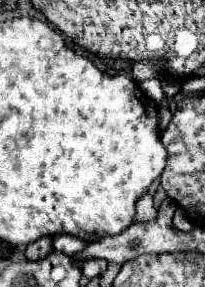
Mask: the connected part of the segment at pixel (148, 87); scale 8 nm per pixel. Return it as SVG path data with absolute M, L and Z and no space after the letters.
M150 79L150 81L144 81L140 83L140 89L146 97L150 97L154 103L164 103L166 101L166 93L162 89L162 81L160 79Z

